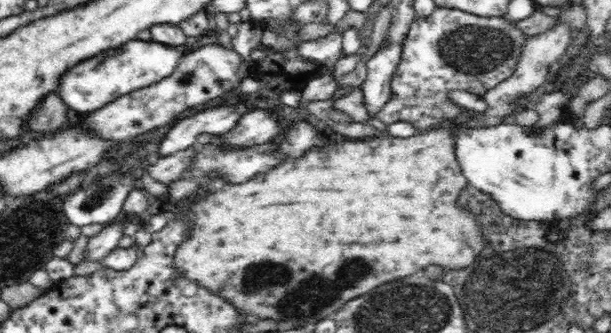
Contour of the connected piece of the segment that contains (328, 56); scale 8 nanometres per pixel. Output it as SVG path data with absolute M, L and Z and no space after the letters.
M335 32L335 34L329 34L329 36L325 36L325 38L303 41L297 47L296 52L298 53L298 57L322 64L326 69L325 74L328 75L333 72L335 64L342 56L341 38L342 34Z

